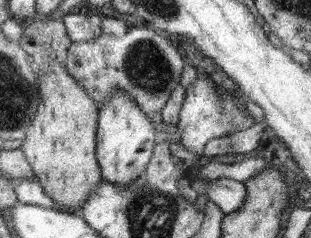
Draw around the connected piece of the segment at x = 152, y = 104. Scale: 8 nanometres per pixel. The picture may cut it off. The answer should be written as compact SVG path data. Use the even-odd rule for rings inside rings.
M103 16L101 34L90 40L72 42L67 50L65 67L88 91L98 108L114 90L128 91L146 115L161 112L180 83L184 59L166 37L152 29L132 27L114 17Z

